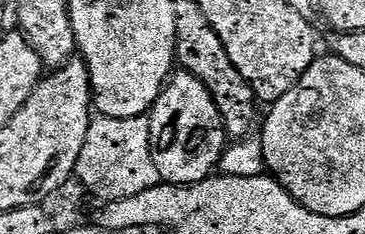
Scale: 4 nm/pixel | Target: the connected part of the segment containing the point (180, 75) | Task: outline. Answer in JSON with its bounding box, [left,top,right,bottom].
[148,71,228,185]

